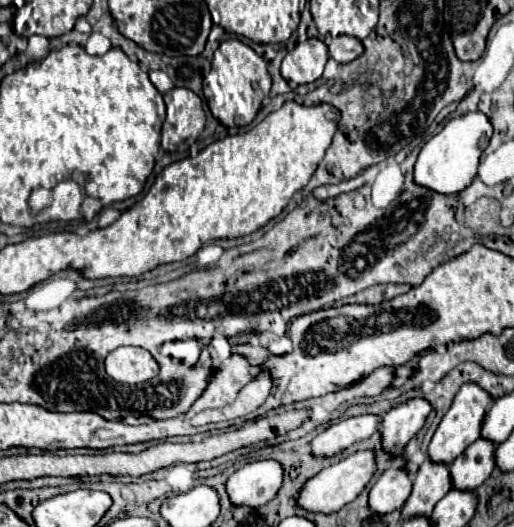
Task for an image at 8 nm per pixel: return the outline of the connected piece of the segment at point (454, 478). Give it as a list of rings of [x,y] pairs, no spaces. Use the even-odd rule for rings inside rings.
[[[475,440],[463,456],[449,464],[449,476],[453,490],[473,492],[479,488],[495,468],[495,444],[489,440]]]

